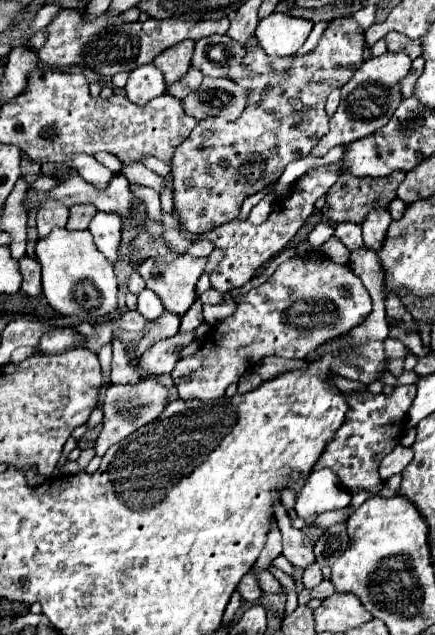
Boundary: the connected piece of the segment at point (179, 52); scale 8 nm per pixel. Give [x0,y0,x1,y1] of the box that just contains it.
[153,40,193,86]

